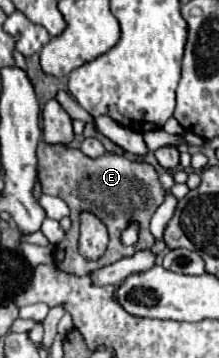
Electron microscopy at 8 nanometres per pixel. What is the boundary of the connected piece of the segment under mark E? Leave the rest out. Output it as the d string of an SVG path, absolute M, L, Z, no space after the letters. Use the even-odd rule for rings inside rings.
M42 142L38 146L38 180L42 182L42 194L60 196L70 206L70 218L74 222L74 236L64 236L62 244L58 244L58 254L54 254L56 266L62 272L84 276L96 268L114 264L120 258L134 256L138 250L148 250L154 246L154 238L148 230L150 218L156 212L156 208L164 202L166 190L160 184L160 176L154 170L152 164L144 160L130 160L126 156L110 154L106 152L100 158L88 158L78 148L68 148L62 144L46 144ZM92 212L98 216L106 228L108 228L108 248L98 260L84 260L78 252L78 232L80 232L80 214ZM130 222L138 222L138 242L134 246L124 246L120 242L122 232Z

